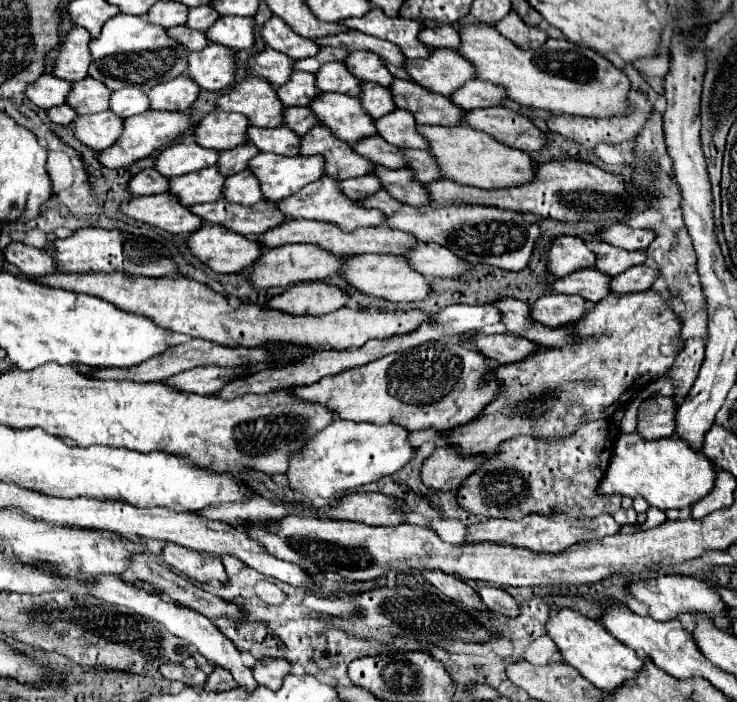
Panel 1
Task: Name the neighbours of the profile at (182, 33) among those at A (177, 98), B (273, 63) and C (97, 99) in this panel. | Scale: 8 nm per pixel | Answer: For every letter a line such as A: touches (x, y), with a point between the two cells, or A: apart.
A: apart
B: apart
C: apart

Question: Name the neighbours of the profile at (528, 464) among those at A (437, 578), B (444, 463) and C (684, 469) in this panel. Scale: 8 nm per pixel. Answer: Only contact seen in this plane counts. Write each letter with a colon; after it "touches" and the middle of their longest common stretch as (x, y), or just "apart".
A: apart
B: touches (470, 473)
C: touches (605, 473)

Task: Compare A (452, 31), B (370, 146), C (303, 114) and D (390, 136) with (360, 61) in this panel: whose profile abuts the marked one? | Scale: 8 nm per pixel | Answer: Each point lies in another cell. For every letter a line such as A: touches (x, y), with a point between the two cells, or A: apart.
A: apart
B: apart
C: apart
D: apart

